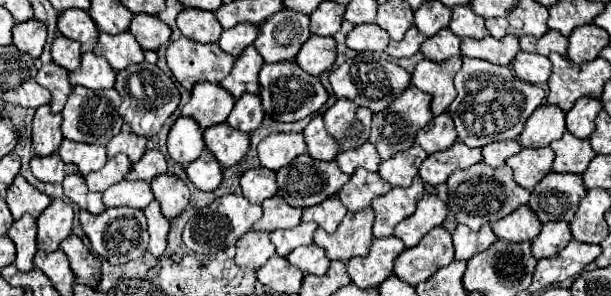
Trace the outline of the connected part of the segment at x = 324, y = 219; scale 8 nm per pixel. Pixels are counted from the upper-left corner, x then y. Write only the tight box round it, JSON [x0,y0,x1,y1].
[302,197,344,233]

